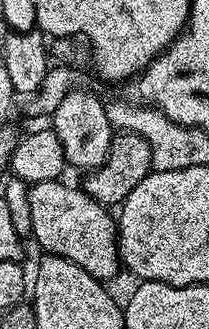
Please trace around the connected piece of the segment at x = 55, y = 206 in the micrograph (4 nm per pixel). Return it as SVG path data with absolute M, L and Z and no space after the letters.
M46 180L45 182L37 183L32 185L29 190L29 198L31 204L31 220L32 220L32 239L37 240L38 244L43 248L42 251L45 251L48 255L55 255L65 257L67 260L73 262L77 266L81 266L86 273L92 274L98 280L109 282L110 279L118 272L119 268L121 270L121 257L119 254L118 247L118 227L114 217L111 216L108 212L110 212L104 205L99 204L97 201L92 199L87 192L84 192L80 187L75 186L75 188L71 186L67 186L63 184L64 181L58 180Z

